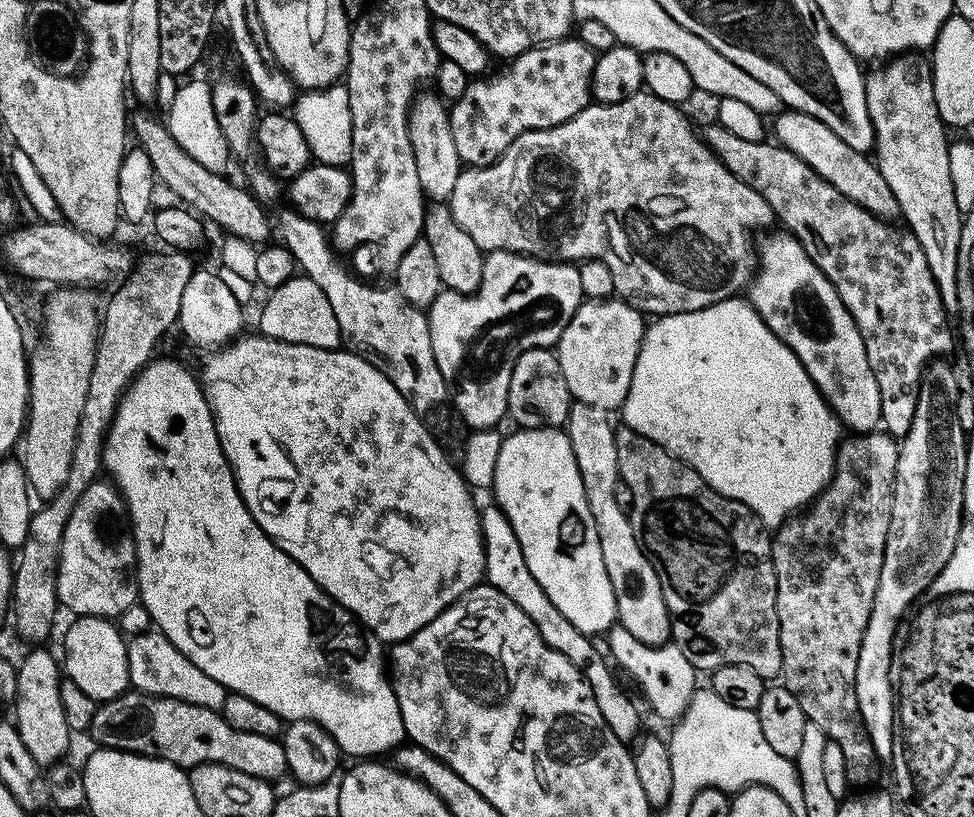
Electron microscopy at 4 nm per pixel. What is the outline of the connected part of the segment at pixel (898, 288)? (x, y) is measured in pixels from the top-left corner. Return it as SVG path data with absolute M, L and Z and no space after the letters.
M720 123L704 126L702 139L723 162L726 170L734 174L734 178L750 186L750 190L762 194L765 202L772 207L775 219L785 224L781 225L795 236L818 270L830 278L834 290L838 290L838 298L842 298L846 310L850 310L850 318L854 318L858 334L862 334L862 346L866 346L866 358L870 362L870 370L874 370L874 382L878 382L880 391L880 424L883 431L893 438L903 438L912 425L916 392L920 388L920 375L924 373L924 368L937 358L947 357L947 352L958 344L953 325L952 328L948 325L949 309L944 307L934 274L930 274L926 254L922 254L922 246L918 246L918 238L914 238L907 227L895 228L895 223L881 220L862 206L850 202L850 198L834 190L830 182L806 166L802 158L775 142L746 141Z

